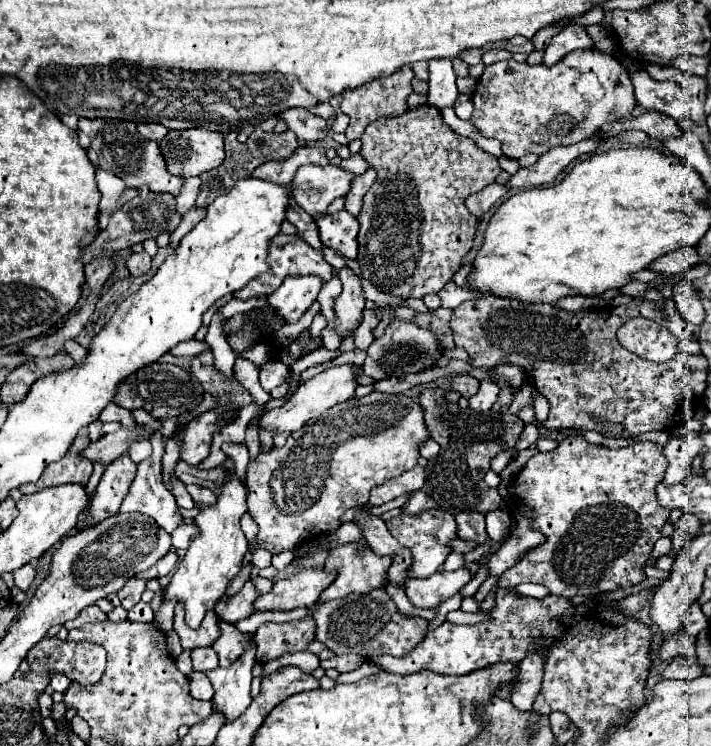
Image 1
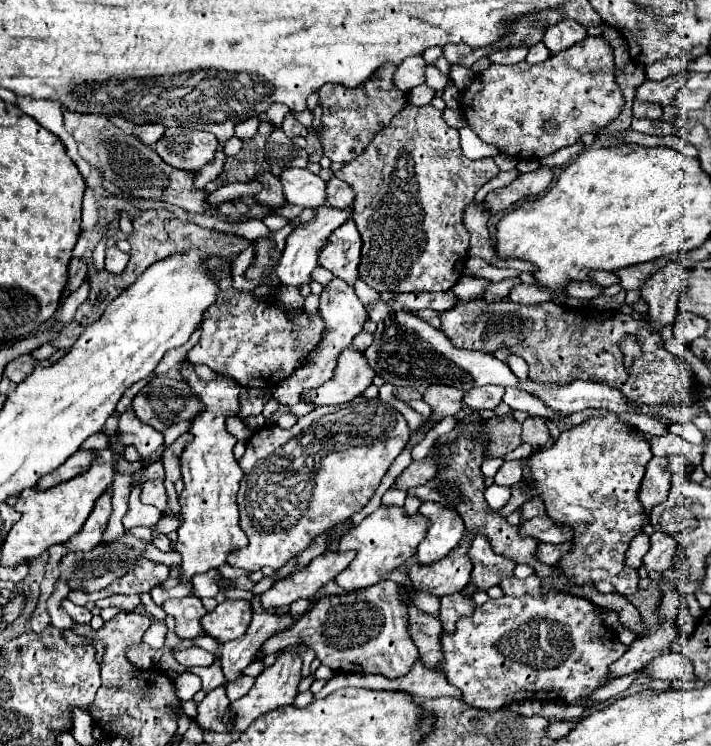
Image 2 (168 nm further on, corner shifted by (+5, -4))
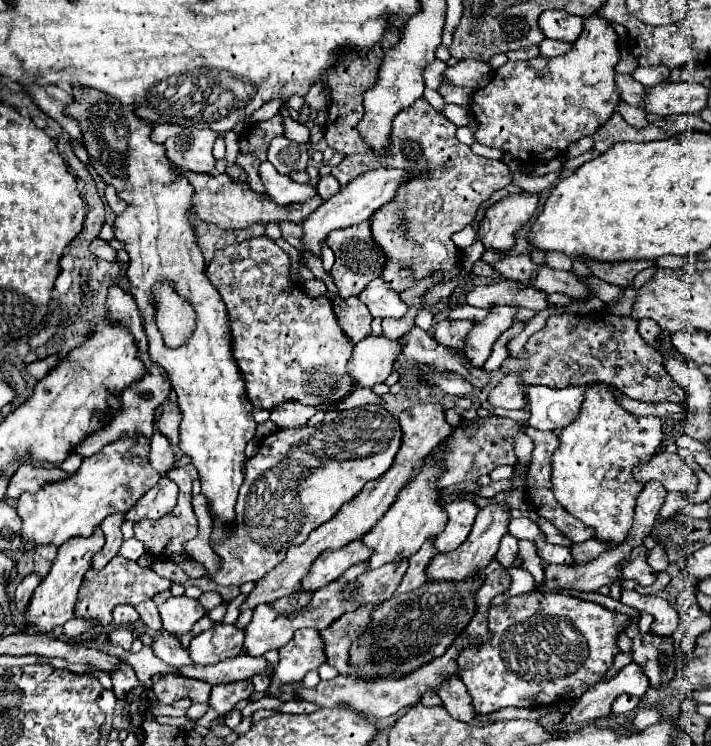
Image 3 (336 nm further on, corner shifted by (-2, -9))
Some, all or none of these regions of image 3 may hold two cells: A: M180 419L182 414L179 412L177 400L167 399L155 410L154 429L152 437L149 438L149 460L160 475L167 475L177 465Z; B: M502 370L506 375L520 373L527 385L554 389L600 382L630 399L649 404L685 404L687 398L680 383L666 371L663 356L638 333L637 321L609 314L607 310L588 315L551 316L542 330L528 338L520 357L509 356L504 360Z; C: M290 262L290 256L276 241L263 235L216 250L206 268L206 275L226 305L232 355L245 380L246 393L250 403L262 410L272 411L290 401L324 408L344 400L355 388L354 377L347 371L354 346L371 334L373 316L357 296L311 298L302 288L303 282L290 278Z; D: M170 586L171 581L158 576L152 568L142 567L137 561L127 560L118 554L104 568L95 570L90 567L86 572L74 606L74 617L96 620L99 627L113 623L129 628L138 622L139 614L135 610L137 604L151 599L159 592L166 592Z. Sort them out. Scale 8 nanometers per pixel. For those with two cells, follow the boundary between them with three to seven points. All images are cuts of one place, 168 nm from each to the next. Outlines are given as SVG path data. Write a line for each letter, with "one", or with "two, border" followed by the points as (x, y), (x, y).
A: two, border (154, 428), (163, 435), (175, 450)
B: one
C: two, border (333, 299), (333, 312), (341, 330), (355, 344)
D: two, border (134, 607), (127, 604), (118, 604), (112, 611), (113, 622)

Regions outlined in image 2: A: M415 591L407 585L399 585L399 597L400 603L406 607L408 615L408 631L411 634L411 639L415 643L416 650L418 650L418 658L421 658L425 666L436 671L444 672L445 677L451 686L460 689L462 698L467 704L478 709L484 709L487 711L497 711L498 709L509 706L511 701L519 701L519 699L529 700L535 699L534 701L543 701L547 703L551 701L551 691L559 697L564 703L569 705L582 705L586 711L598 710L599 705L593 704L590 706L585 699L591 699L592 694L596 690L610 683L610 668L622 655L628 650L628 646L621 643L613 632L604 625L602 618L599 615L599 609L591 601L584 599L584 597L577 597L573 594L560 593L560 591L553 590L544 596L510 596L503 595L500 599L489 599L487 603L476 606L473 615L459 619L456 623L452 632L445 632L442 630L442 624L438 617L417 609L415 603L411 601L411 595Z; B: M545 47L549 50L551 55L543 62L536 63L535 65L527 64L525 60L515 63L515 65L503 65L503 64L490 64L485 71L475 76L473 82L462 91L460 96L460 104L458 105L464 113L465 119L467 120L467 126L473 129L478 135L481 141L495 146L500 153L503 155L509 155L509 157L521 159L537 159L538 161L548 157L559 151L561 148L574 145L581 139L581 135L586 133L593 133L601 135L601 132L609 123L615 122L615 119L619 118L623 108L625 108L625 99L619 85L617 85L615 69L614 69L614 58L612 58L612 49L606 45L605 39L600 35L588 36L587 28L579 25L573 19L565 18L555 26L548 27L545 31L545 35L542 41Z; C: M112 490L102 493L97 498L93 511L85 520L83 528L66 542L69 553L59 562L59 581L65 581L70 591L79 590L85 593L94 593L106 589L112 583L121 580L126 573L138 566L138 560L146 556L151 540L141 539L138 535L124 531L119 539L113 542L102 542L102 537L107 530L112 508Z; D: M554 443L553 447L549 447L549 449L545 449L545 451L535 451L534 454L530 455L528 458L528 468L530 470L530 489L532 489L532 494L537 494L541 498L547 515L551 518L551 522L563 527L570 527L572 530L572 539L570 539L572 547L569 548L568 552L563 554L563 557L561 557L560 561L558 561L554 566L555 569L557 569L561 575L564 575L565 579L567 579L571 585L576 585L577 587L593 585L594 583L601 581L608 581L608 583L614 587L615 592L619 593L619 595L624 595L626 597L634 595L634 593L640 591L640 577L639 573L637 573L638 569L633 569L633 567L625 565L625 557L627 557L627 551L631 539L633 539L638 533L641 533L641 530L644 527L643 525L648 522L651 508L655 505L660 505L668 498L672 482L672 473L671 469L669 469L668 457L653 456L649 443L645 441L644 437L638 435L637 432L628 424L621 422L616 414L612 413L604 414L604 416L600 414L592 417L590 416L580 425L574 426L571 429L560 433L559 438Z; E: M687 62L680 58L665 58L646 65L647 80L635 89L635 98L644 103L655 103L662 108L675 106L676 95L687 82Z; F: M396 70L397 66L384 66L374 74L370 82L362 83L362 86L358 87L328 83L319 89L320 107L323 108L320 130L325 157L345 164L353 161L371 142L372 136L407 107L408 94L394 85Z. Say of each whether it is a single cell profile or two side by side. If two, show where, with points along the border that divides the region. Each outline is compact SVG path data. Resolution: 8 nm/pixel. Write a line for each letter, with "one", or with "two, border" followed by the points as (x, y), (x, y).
A: two, border (442, 630), (439, 636), (441, 650), (439, 670)
B: two, border (588, 37), (569, 46), (551, 55)
C: two, border (101, 542), (99, 541), (87, 551), (77, 550), (69, 552)
D: two, border (654, 456), (646, 464), (644, 477), (638, 490), (638, 500), (648, 514)
E: two, border (685, 71), (670, 74), (660, 80), (647, 80)
F: one

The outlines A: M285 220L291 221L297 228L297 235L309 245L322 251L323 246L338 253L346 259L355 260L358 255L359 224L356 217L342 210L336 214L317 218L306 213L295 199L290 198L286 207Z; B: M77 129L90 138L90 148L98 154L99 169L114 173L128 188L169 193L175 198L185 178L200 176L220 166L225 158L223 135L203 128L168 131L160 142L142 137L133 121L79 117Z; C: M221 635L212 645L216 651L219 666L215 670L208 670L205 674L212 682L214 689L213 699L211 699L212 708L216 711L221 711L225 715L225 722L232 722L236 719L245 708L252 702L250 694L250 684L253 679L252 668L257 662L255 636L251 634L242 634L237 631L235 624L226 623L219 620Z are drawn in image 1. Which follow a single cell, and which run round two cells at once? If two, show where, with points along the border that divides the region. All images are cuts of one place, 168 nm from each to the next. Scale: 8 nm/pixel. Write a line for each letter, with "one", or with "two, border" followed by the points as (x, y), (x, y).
A: two, border (315, 218), (318, 238), (323, 245)
B: two, border (159, 142), (158, 148), (167, 169), (172, 174), (184, 178)
C: two, border (251, 635), (248, 639), (248, 645), (234, 662), (225, 667), (219, 666)

